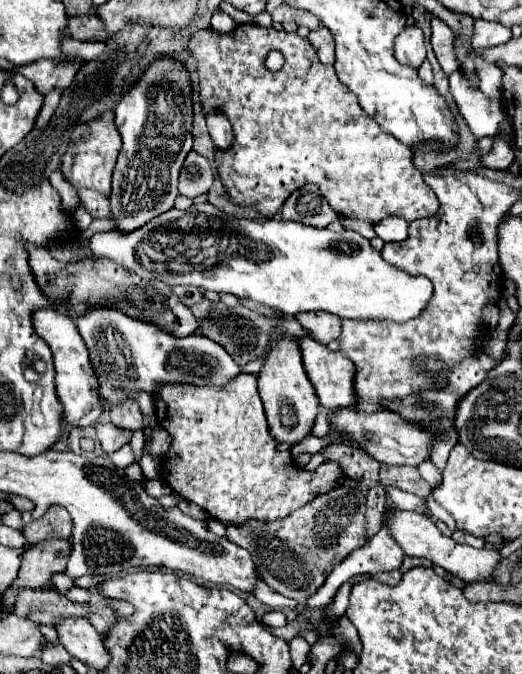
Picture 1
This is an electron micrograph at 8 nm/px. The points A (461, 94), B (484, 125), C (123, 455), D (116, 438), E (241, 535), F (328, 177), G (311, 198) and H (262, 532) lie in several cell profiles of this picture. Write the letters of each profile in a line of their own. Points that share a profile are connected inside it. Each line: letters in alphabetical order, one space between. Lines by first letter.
A B
C
D
E H
F
G

